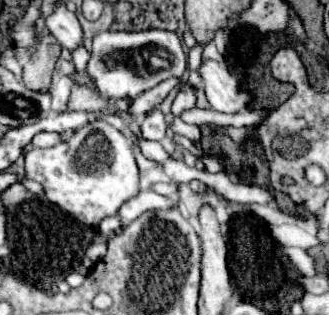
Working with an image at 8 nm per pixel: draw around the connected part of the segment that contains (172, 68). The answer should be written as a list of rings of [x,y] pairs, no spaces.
[[[104,31],[94,37],[94,49],[88,63],[88,77],[96,81],[98,93],[110,101],[110,105],[124,97],[136,97],[168,77],[182,77],[186,69],[186,55],[182,43],[172,31]]]

